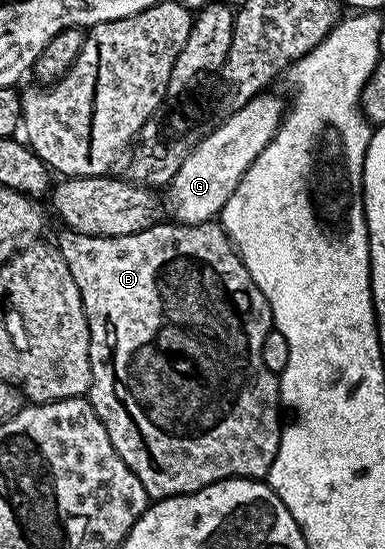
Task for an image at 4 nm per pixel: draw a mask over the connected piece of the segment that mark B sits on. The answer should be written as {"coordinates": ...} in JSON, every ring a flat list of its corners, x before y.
{"coordinates":[[158,221,139,233,123,237,84,235,68,229,62,232,59,250,63,261,67,261,67,269,71,269,71,277,75,277,75,285,79,285,83,309,89,322,89,356,93,380,87,398,103,421,107,437,111,437,111,445,115,445,115,453,119,453,127,469,131,469,131,473,135,473,139,481,143,481,143,489,149,494,150,500,190,495,224,479,264,480,275,461,283,426,281,380,278,372,263,365,263,340,269,331,274,330,273,310,259,285,255,285,247,265,241,260,241,255,233,246,233,240,220,222]]}

